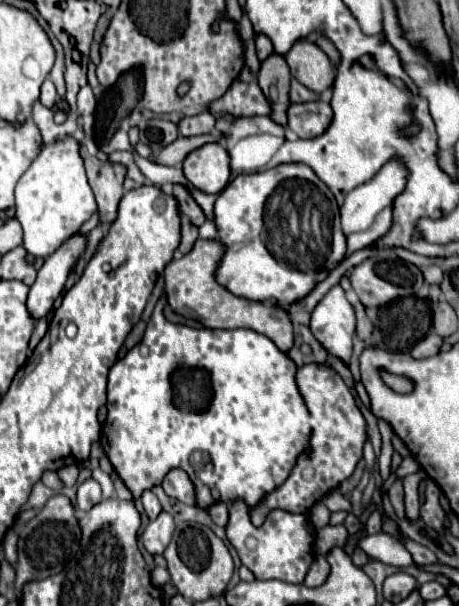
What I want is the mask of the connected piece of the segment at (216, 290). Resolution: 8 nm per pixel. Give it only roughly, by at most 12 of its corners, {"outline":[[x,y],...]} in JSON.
{"outline":[[197,239],[165,267],[175,313],[209,329],[253,329],[283,353],[293,323],[275,303],[215,279],[221,241]]}

